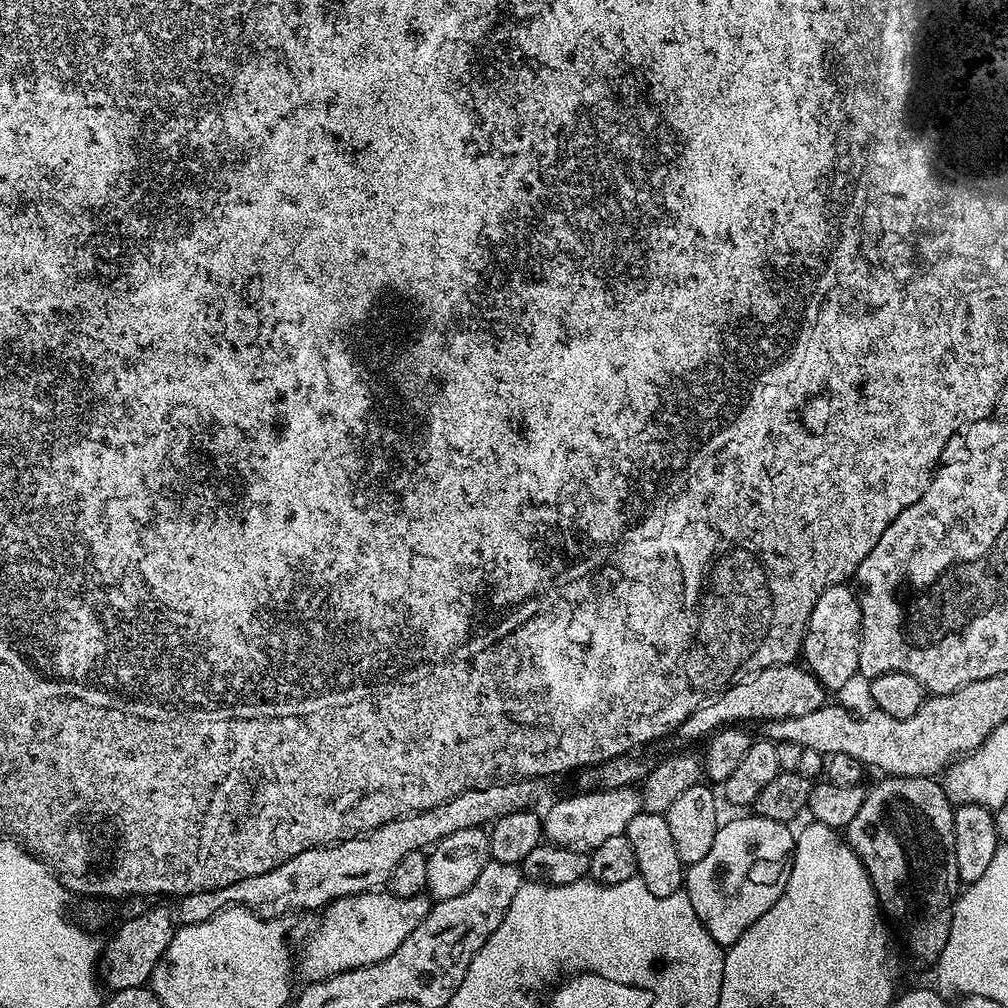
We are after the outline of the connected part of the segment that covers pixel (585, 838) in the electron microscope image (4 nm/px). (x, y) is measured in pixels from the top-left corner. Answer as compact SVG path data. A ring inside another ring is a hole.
M635 787L602 788L599 790L580 790L577 796L564 796L556 800L543 813L544 836L563 848L591 850L602 846L609 838L623 836L630 818L642 811L639 791Z

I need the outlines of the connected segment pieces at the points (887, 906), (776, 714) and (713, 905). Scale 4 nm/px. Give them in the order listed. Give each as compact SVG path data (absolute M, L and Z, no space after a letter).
M885 775L871 789L865 791L862 807L859 808L858 814L854 814L854 822L850 822L846 829L846 839L854 850L854 854L862 862L862 866L868 872L870 882L876 891L876 897L880 903L880 907L887 919L893 925L904 931L904 940L908 943L908 952L920 964L935 965L936 960L942 954L942 950L946 946L946 938L950 938L950 922L954 914L954 906L956 905L956 897L962 891L962 881L958 874L958 858L954 858L954 818L956 813L954 805L944 793L943 783L939 779L930 776L890 776Z
M793 662L790 664L775 664L769 668L764 668L762 671L755 674L749 675L747 678L735 683L731 688L727 688L724 692L721 692L719 696L713 696L704 702L703 708L694 710L694 714L690 714L686 718L686 722L682 722L679 726L679 735L684 735L688 740L696 740L701 737L701 739L710 736L713 732L716 732L719 728L727 728L729 726L739 725L741 722L748 722L744 720L760 720L759 722L767 722L770 720L781 720L782 718L802 718L802 714L814 714L814 710L824 707L826 703L826 689L818 682L818 678L813 672L809 672L807 667L801 666L799 663Z
M749 814L737 820L725 819L714 834L714 846L710 846L706 858L702 862L691 865L686 872L686 891L690 898L690 906L694 906L694 914L706 926L710 938L721 946L730 946L782 898L782 890L786 890L788 875L792 869L792 851L796 849L794 832L787 823L771 820L765 816Z

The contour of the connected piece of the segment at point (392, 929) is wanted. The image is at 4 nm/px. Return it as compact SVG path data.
M373 890L370 892L359 892L353 896L343 896L333 900L319 913L320 921L316 924L316 929L308 936L308 941L304 944L304 949L298 952L298 976L301 981L315 982L325 980L339 972L354 970L362 966L370 966L390 958L414 930L426 918L428 911L432 909L433 901L427 895L411 896L410 898L398 898L394 893L387 890Z

